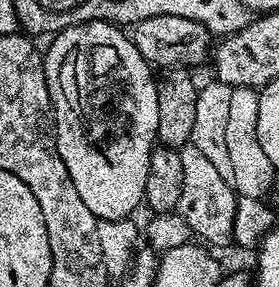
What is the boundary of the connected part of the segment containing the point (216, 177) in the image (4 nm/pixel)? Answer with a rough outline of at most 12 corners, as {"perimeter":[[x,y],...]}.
{"perimeter":[[190,142],[177,212],[210,246],[234,242],[238,196]]}

